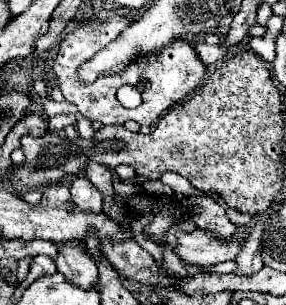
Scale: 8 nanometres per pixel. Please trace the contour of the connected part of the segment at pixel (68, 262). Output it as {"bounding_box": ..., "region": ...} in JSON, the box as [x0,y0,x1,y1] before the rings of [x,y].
{"bounding_box":[54,241,96,289],"region":[[[60,241],[62,253],[54,259],[58,271],[66,277],[66,281],[88,289],[96,281],[96,263],[86,255],[82,241]]]}

